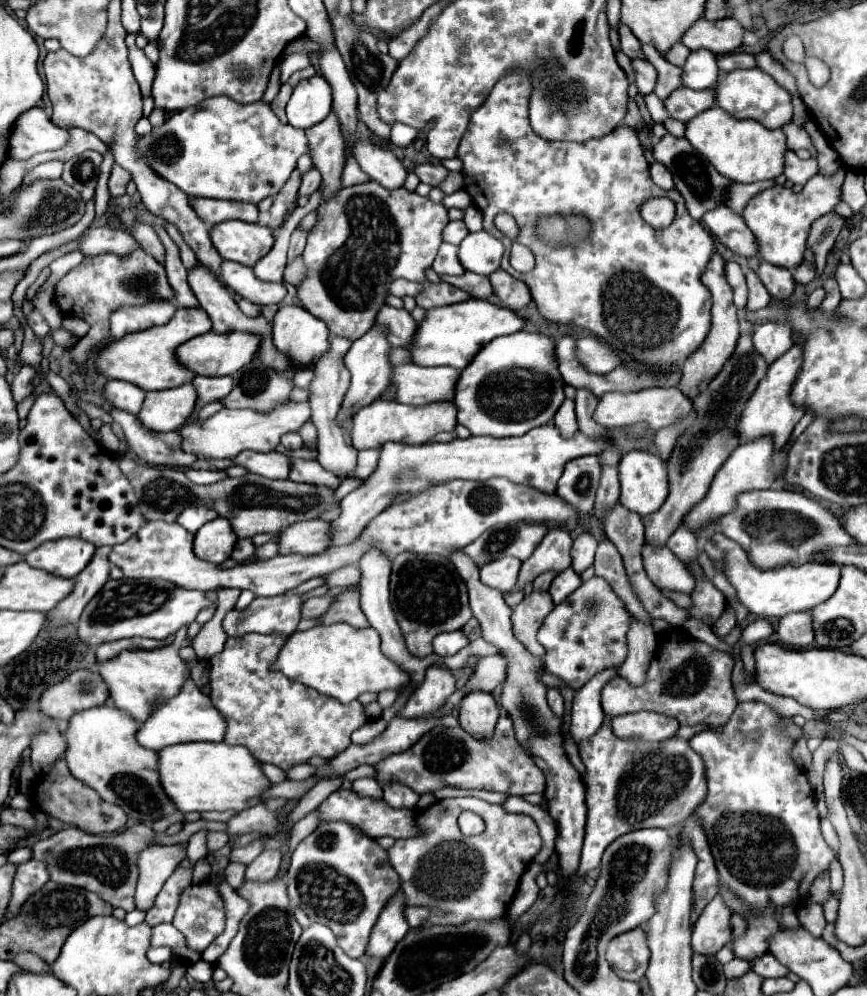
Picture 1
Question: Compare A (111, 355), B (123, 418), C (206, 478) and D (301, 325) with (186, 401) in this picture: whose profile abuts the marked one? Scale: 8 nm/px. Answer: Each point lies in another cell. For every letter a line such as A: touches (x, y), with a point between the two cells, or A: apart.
A: touches (169, 388)
B: touches (150, 428)
C: apart
D: apart

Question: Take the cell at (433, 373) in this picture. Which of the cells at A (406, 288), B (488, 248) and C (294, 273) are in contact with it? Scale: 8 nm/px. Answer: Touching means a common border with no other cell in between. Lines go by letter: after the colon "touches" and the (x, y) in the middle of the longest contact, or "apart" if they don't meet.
A: apart
B: apart
C: apart

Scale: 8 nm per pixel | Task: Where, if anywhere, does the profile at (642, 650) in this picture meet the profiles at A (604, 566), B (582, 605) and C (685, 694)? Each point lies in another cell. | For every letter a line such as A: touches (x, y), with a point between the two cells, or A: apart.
A: touches (639, 619)
B: touches (626, 641)
C: touches (647, 668)

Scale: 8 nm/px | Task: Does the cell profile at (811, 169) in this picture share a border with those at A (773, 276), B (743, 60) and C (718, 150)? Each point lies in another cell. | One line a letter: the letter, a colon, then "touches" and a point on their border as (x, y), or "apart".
A: apart
B: apart
C: touches (784, 161)

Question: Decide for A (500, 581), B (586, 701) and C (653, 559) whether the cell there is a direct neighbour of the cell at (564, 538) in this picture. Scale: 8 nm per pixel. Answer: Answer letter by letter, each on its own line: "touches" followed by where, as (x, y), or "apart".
A: touches (517, 576)
B: apart
C: apart

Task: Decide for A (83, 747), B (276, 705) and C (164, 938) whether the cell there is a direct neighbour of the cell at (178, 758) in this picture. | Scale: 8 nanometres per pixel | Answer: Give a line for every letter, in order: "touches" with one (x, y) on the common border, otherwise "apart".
A: touches (161, 785)
B: touches (245, 748)
C: apart

